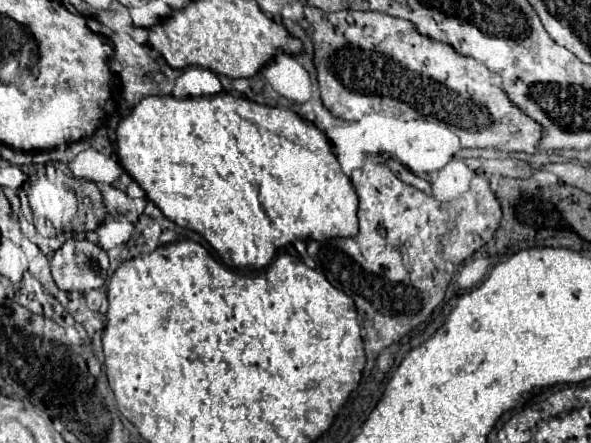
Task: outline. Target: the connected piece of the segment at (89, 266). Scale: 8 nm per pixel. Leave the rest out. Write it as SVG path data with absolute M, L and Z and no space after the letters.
M68 240L62 244L62 248L58 248L52 256L50 256L50 272L52 272L52 280L54 284L64 290L64 292L88 292L94 288L102 286L102 274L100 274L100 264L96 260L96 256L92 254L92 250L100 250L98 244L84 240Z

